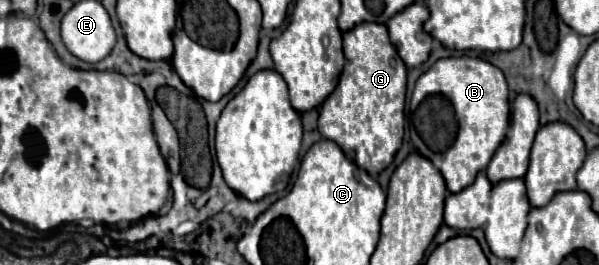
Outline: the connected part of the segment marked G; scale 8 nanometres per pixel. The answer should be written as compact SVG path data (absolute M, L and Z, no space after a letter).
M360 23L352 31L344 33L344 57L346 65L342 69L340 81L332 95L322 103L320 107L320 117L318 117L318 131L326 137L332 139L334 143L340 145L344 155L352 159L354 153L354 163L368 171L372 177L376 177L390 161L394 159L402 135L404 135L404 99L406 99L406 65L396 55L396 49L392 47L388 39L388 29L382 23Z

